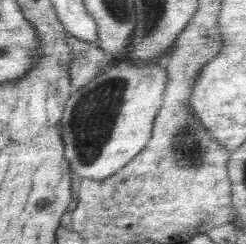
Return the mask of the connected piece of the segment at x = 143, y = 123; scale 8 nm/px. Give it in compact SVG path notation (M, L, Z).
M113 66L71 94L62 115L64 158L79 178L105 180L129 164L151 138L151 126L164 103L165 66Z

